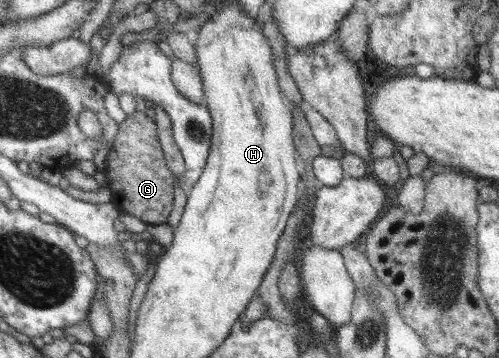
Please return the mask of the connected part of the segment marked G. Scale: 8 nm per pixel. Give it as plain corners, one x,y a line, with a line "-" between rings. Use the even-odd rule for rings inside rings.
136,111
119,123
120,132
108,148
107,163
102,170
117,208
146,224
167,225
174,200
174,175
167,167
164,151
157,137
157,124
145,112

